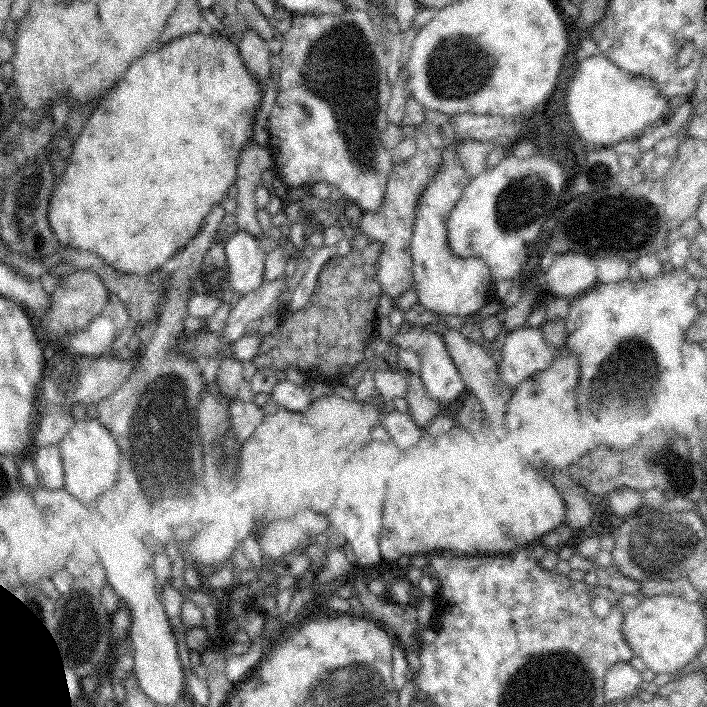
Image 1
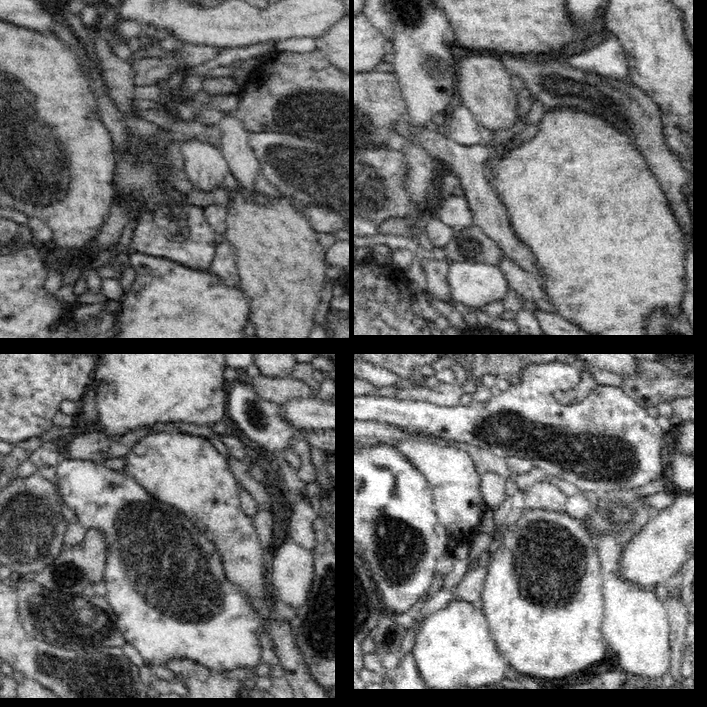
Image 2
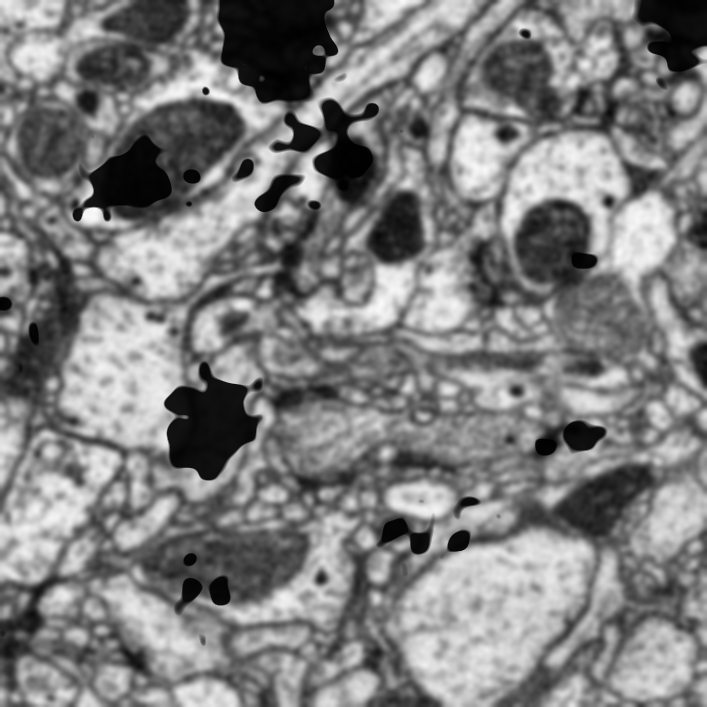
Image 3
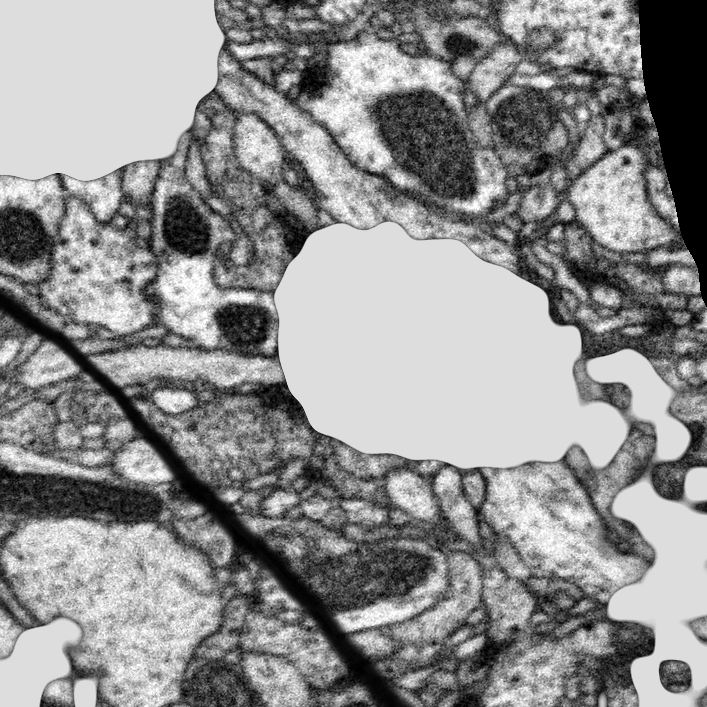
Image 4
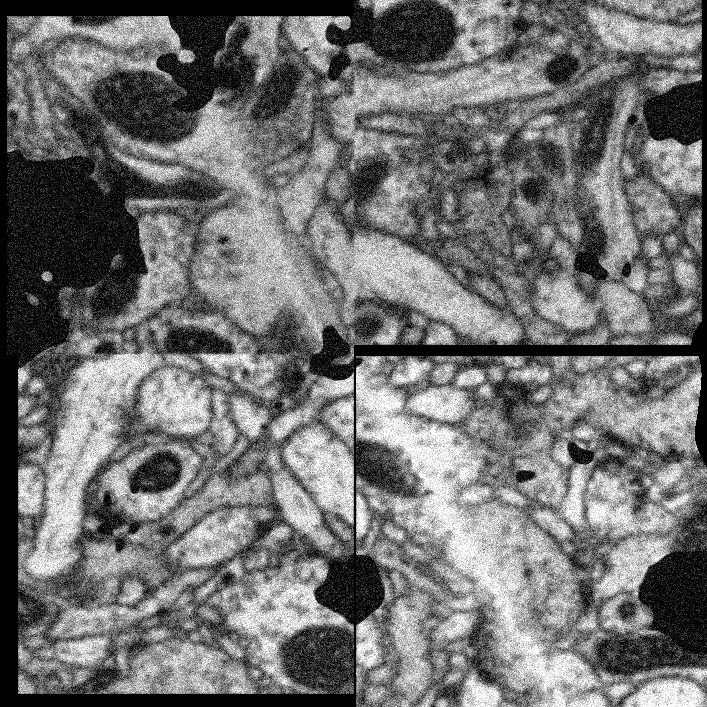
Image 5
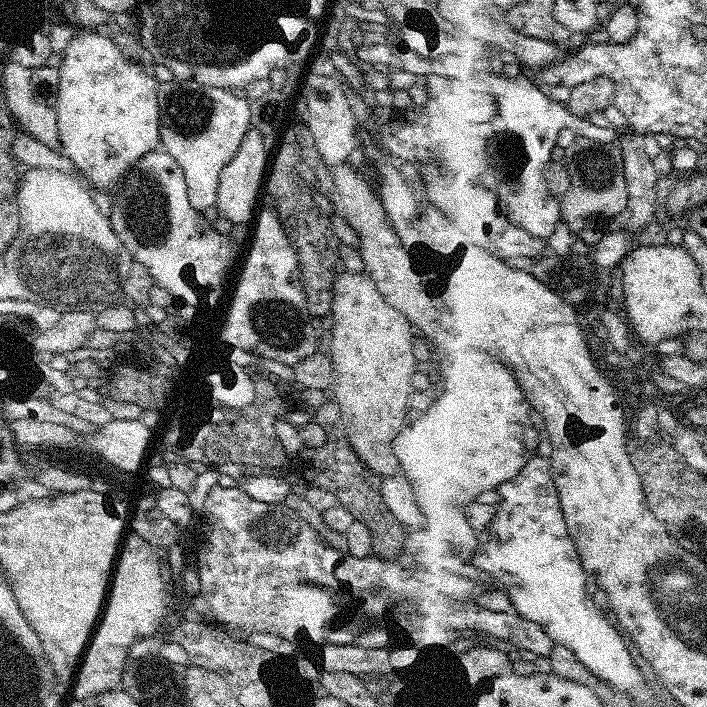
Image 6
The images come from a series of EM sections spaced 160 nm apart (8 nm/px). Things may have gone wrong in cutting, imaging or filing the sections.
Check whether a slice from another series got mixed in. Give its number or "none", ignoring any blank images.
5

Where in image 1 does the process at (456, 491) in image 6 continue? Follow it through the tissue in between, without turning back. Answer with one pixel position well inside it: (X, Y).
(462, 490)

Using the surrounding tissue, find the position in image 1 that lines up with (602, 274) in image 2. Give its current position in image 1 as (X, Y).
(179, 137)

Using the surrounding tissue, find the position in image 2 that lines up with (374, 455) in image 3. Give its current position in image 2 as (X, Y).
(437, 315)

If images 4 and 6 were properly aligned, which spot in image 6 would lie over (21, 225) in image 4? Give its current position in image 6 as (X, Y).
(127, 171)

